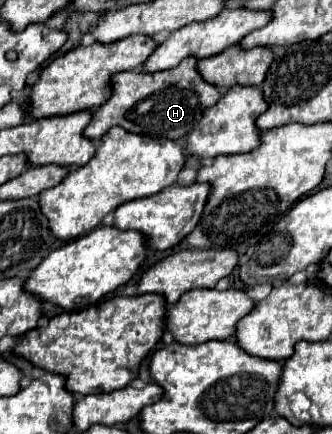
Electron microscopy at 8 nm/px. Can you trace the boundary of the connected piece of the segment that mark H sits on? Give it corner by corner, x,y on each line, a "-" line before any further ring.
197,58
183,60
177,68
145,72
145,70
129,70
113,76
113,96
101,108
93,112
91,124
85,128
85,136
89,140
99,140
113,126
123,126
135,134
151,136
151,138
173,138
179,140
187,136
203,118
203,110
217,104
221,98
221,90
215,84
203,80
197,70

